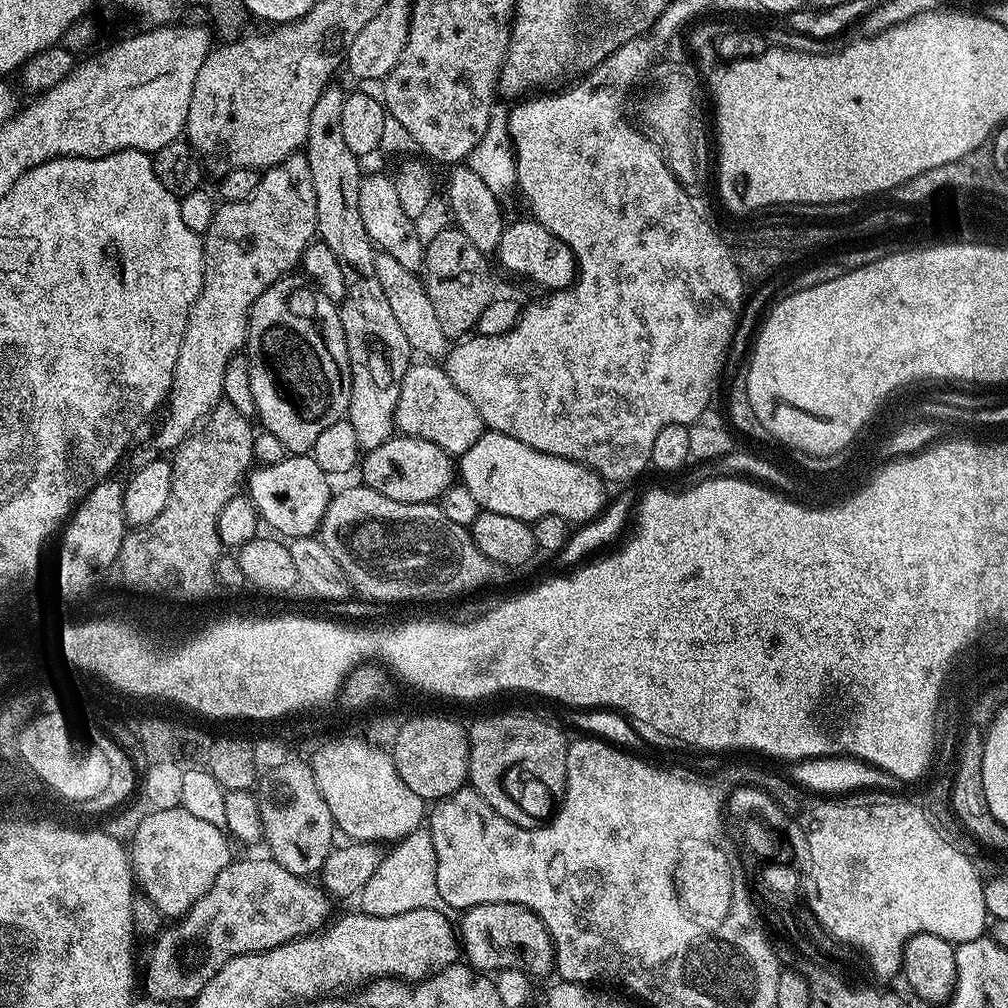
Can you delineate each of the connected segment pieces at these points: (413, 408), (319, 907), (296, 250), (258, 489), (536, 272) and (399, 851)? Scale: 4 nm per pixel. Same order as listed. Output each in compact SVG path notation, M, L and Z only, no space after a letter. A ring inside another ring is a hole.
M436 362L409 363L402 378L402 390L398 394L396 428L405 436L424 438L434 446L446 450L449 456L459 458L485 432L484 420L474 410L474 402L450 382L443 367Z
M233 859L224 867L222 874L214 878L214 886L210 886L210 890L206 890L206 894L202 894L198 902L194 902L192 909L185 916L179 917L173 923L176 924L173 928L165 927L151 941L152 949L144 964L143 995L150 1000L163 1001L168 1006L175 1000L191 1002L204 989L206 982L210 982L210 978L214 978L214 974L218 974L218 970L226 966L228 960L251 952L265 952L321 931L333 915L332 907L333 901L323 888L311 879L290 874L290 870L286 870L286 866L276 860Z
M297 152L284 159L278 165L267 168L261 173L258 179L258 184L251 196L238 202L224 202L221 203L215 212L214 218L211 220L210 226L206 232L203 233L202 239L204 241L203 250L203 286L199 292L198 298L195 300L194 306L190 310L190 314L187 316L186 330L183 332L182 345L178 354L178 361L175 367L174 378L172 379L171 390L168 393L168 398L164 411L166 414L164 420L160 426L160 430L156 436L152 437L148 442L144 444L137 443L133 449L129 451L128 462L131 462L131 467L135 469L146 466L149 462L154 462L161 459L163 454L171 453L180 447L190 437L193 432L211 415L213 409L216 408L217 404L221 403L223 399L223 384L224 384L224 373L226 373L227 364L231 362L247 343L248 337L248 316L252 311L254 301L265 292L265 290L273 284L274 281L281 279L284 275L287 275L295 265L299 265L299 262L303 259L303 253L308 245L313 243L315 236L317 235L317 198L315 197L314 182L310 176L310 166L307 156L303 153Z
M288 454L282 462L277 464L262 464L253 467L246 477L246 492L259 513L259 519L265 525L268 523L276 531L273 533L284 538L316 536L320 531L320 523L324 521L328 504L334 495L334 488L328 484L331 484L330 477L322 470L322 466L318 466L318 462L314 462L311 454Z
M531 218L516 220L513 224L512 221L505 223L504 233L494 253L495 259L510 275L521 276L532 284L541 284L544 290L567 288L578 275L576 259L568 245L563 244L554 234L550 234L546 226Z
M421 826L395 845L391 853L385 855L384 861L374 870L370 882L361 890L359 907L368 916L393 916L406 914L406 910L438 910L444 912L446 905L442 894L438 894L436 881L436 855L432 834L427 827Z

